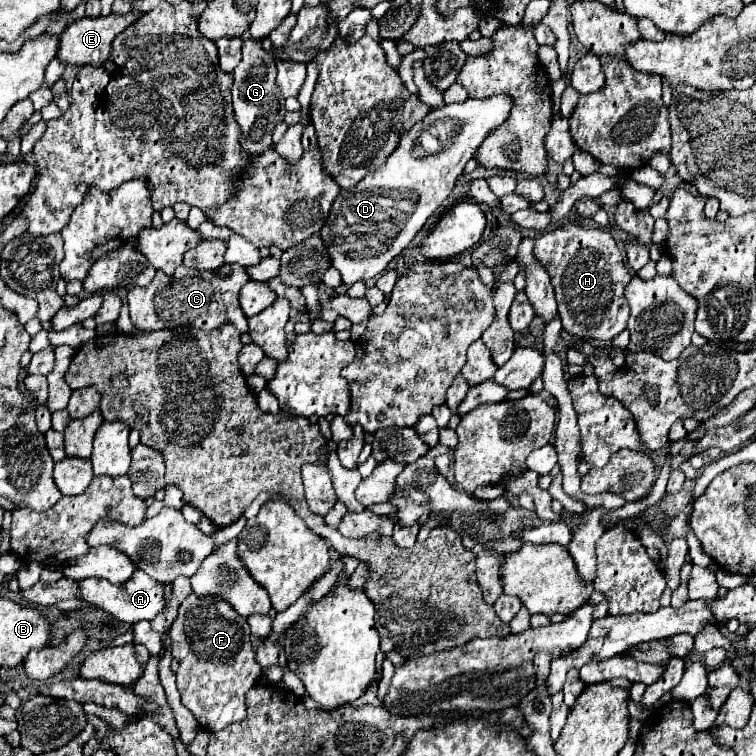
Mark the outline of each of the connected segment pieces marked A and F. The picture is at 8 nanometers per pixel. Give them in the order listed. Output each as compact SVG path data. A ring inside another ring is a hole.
M140 568L134 570L132 578L128 582L124 582L124 586L112 586L104 580L98 580L98 578L82 578L76 584L78 584L78 592L76 592L78 600L96 604L122 622L134 624L138 620L152 620L158 612L164 610L164 598L162 598L164 584L148 578L148 574L144 574L144 570L140 570Z
M190 594L182 600L170 628L172 654L180 668L176 672L182 704L194 714L202 730L218 732L246 716L246 692L262 676L254 658L250 626L222 598L200 598Z

